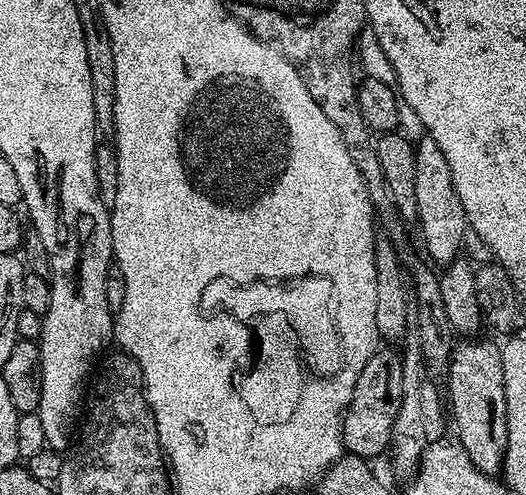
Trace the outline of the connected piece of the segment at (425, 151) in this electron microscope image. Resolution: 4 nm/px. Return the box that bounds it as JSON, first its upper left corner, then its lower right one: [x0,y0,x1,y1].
[414,137,469,269]

